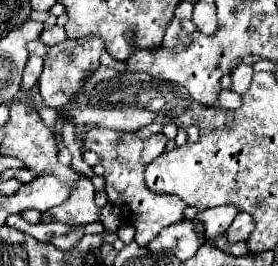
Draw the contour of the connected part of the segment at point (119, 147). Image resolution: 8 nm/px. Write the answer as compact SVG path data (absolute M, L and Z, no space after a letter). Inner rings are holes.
M92 127L84 135L86 149L100 155L100 163L104 167L104 179L106 179L106 195L108 203L120 211L122 223L130 223L136 229L136 243L146 247L164 227L176 225L184 221L184 211L188 205L180 201L158 201L158 195L154 195L146 183L144 183L144 169L150 165L158 155L164 153L166 147L164 135L152 135L152 137L138 137L136 133L124 133L124 131L112 131L104 127ZM114 195L120 201L114 201Z

